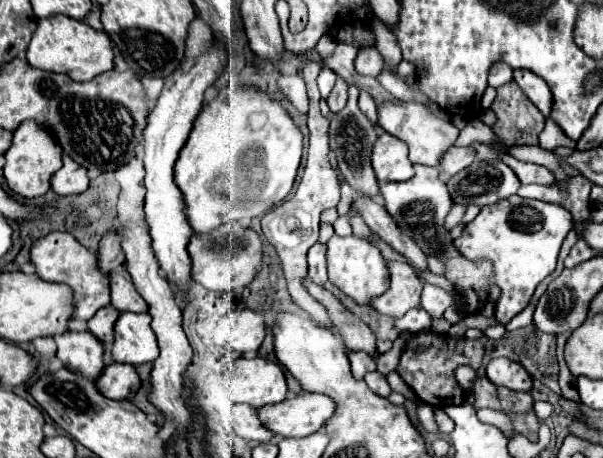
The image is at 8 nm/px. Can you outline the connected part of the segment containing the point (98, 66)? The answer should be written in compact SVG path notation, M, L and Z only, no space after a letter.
M53 16L39 20L39 26L27 48L27 60L35 68L67 74L77 82L93 80L95 76L109 72L115 66L109 36L105 32L93 30L83 20L73 20L67 16Z

